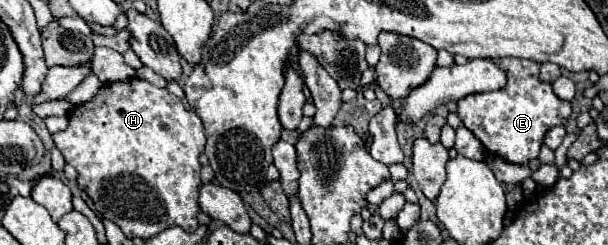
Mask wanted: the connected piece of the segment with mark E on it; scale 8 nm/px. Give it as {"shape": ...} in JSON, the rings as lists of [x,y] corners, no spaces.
{"shape":[[[517,57],[497,59],[495,63],[507,69],[507,85],[499,91],[463,97],[457,103],[457,115],[489,153],[501,157],[507,163],[527,165],[539,155],[545,133],[551,127],[563,125],[567,121],[571,115],[571,103],[559,101],[551,89],[551,83],[543,83],[539,79],[539,63]]]}

